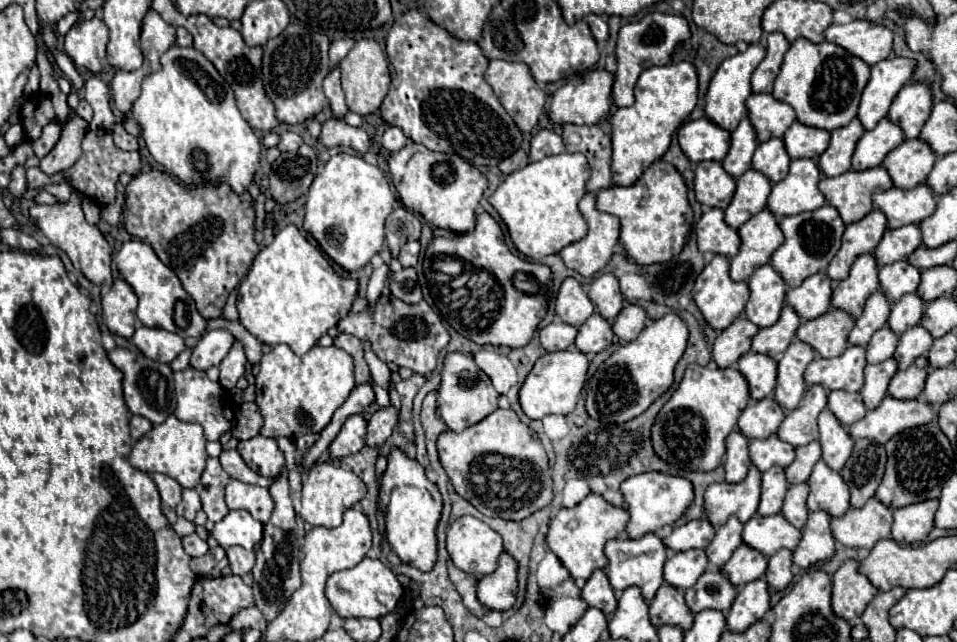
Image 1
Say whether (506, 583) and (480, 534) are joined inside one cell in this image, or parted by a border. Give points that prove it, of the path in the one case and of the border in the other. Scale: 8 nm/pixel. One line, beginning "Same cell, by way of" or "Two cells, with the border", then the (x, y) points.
Two cells, with the border (478, 576), (484, 577), (494, 572), (494, 570), (496, 570), (497, 568), (497, 561), (500, 557), (500, 554), (502, 554), (502, 552), (505, 551)

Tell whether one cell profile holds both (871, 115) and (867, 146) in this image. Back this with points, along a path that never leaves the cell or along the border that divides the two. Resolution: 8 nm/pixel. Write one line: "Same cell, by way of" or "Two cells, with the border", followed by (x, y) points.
Two cells, with the border (865, 131), (873, 130), (878, 125), (878, 122), (882, 120), (882, 118), (887, 117)

